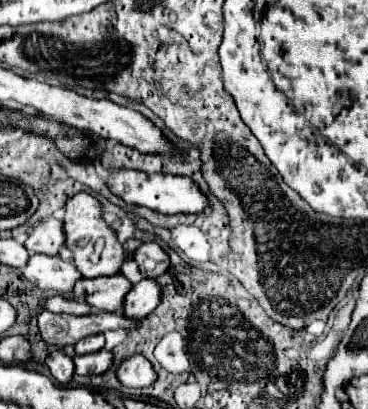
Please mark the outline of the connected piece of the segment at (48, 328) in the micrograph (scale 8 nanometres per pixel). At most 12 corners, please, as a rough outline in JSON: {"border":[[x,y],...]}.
{"border":[[41,311],[45,343],[65,347],[137,323],[123,313],[57,315]]}

